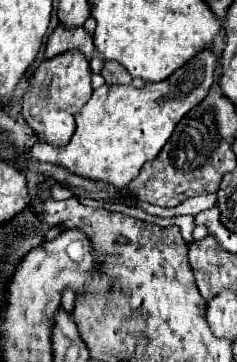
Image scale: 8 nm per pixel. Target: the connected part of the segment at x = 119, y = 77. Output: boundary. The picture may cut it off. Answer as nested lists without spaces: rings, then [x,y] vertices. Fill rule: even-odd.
[[[105,62],[103,70],[101,70],[101,76],[105,78],[107,84],[131,84],[135,88],[143,88],[145,82],[139,80],[139,78],[133,78],[121,64],[117,62]]]

